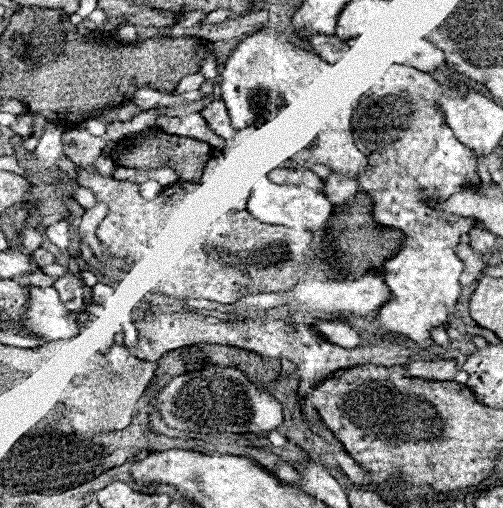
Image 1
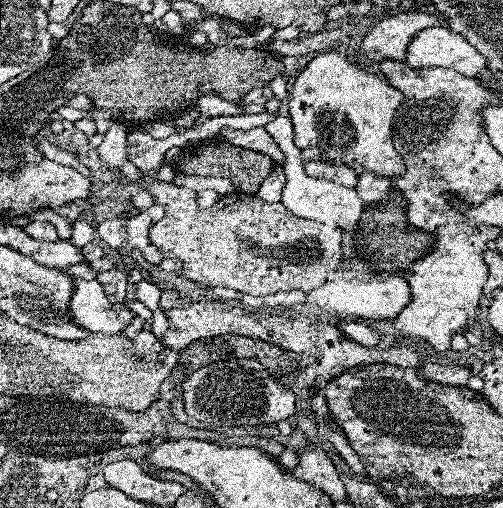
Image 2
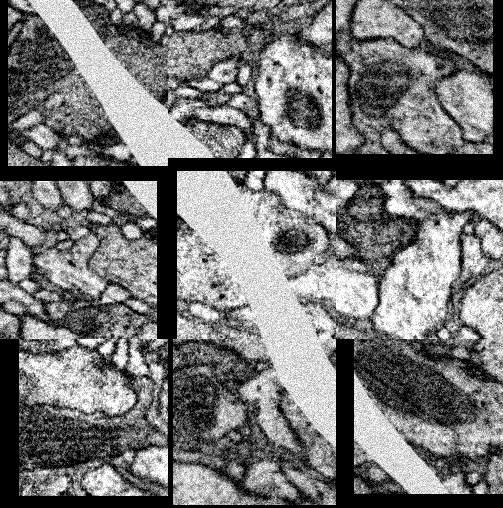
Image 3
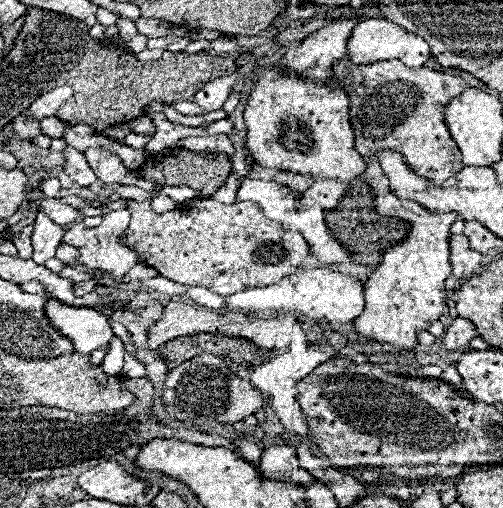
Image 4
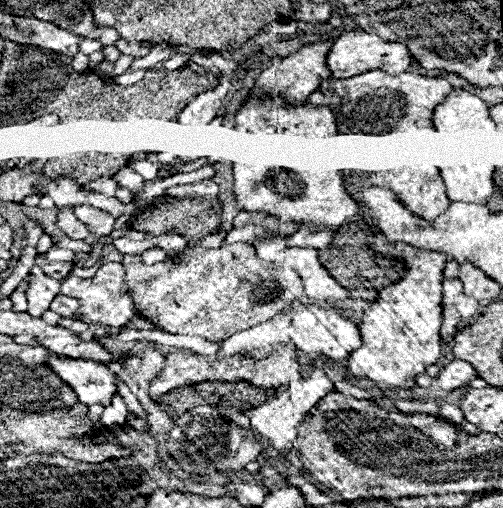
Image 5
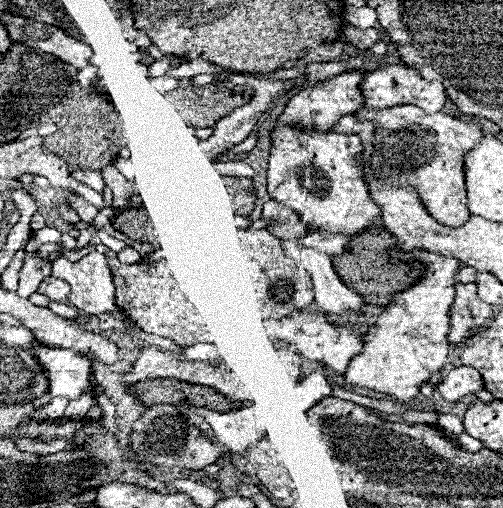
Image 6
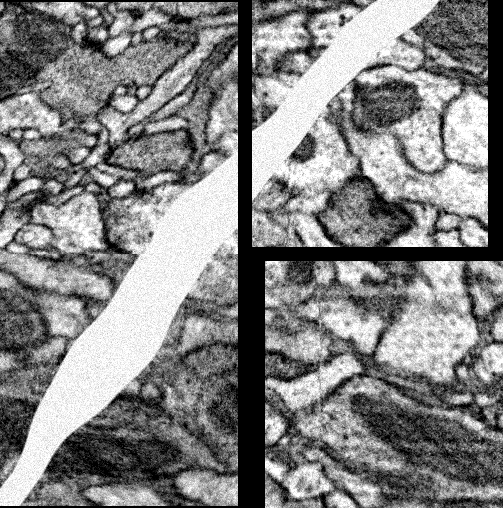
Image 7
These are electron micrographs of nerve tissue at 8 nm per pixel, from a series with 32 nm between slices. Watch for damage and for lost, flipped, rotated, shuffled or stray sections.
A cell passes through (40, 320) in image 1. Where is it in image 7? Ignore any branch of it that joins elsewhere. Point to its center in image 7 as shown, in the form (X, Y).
(65, 317)

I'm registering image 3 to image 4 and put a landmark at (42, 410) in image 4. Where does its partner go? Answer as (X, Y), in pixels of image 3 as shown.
(48, 407)

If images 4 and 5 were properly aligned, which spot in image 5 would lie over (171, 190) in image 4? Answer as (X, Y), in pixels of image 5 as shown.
(161, 239)

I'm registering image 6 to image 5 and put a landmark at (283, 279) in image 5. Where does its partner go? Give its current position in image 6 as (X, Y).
(297, 279)

